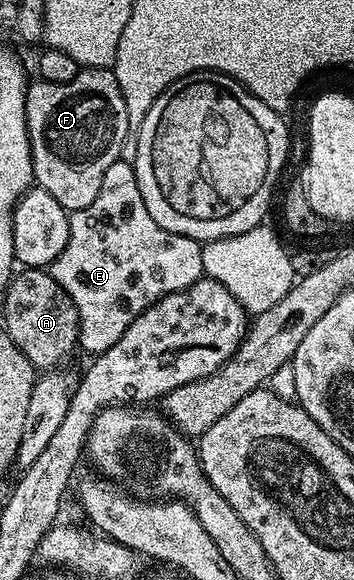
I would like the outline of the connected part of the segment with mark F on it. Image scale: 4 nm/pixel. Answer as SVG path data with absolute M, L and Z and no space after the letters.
M85 68L70 82L61 84L37 79L28 86L26 114L30 172L35 183L69 214L90 206L90 202L98 198L98 190L102 190L102 174L106 174L106 170L120 159L127 138L126 98L122 98L114 72L106 68Z

